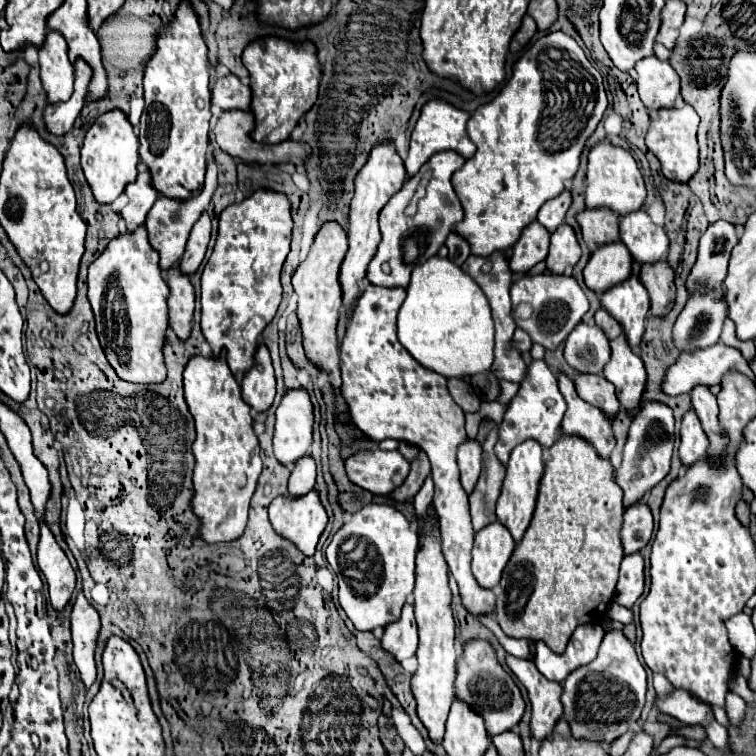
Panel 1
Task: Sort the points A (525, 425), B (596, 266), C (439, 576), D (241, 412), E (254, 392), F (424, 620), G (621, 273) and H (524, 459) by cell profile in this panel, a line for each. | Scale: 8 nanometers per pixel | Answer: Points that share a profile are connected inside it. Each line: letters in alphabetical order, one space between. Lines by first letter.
A
B G
C F
D
E
H

